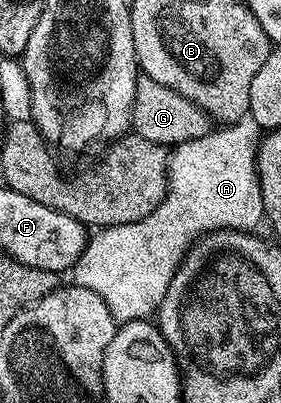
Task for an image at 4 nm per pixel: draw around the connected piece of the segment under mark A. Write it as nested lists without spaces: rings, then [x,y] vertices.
[[[246,118],[238,120],[236,124],[218,127],[216,130],[210,130],[203,138],[195,138],[191,142],[183,142],[176,145],[169,153],[169,185],[165,191],[165,197],[159,206],[155,206],[155,210],[151,214],[147,214],[147,218],[143,218],[139,222],[131,222],[123,226],[111,226],[94,231],[88,237],[83,254],[73,263],[71,275],[73,275],[72,283],[79,288],[87,290],[95,290],[95,294],[99,294],[99,298],[103,298],[103,302],[107,304],[113,315],[113,319],[118,325],[126,324],[132,320],[144,320],[156,309],[161,303],[161,299],[167,294],[171,278],[177,272],[177,268],[181,264],[181,259],[185,257],[189,250],[189,245],[197,239],[198,236],[207,232],[219,232],[228,230],[231,232],[247,232],[256,229],[257,223],[265,220],[265,207],[263,206],[263,198],[261,197],[261,187],[257,181],[257,145],[259,143],[259,129],[253,120]]]

